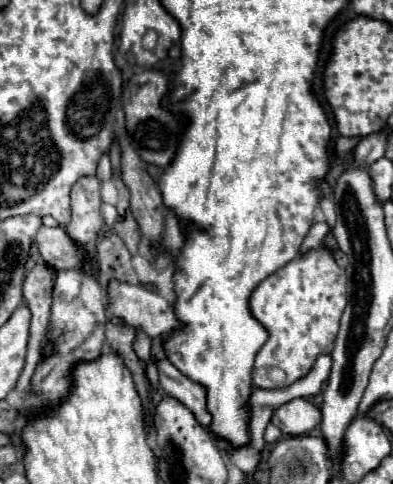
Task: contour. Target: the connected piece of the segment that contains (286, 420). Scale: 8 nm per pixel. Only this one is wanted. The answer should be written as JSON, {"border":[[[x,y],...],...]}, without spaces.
{"border":[[[295,398],[289,400],[285,404],[281,404],[273,416],[271,422],[283,432],[283,434],[303,434],[313,430],[319,422],[321,422],[321,412],[319,408],[315,408],[313,404],[309,404],[303,398]]]}

